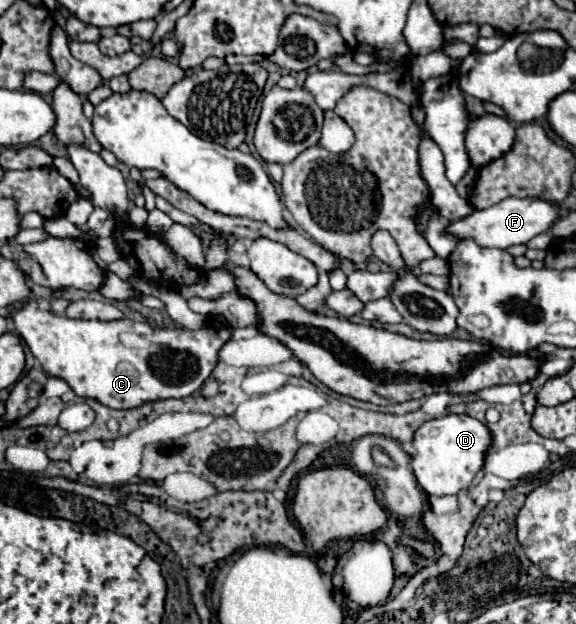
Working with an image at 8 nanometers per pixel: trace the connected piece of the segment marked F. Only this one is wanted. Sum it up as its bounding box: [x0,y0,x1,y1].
[444,198,558,248]

